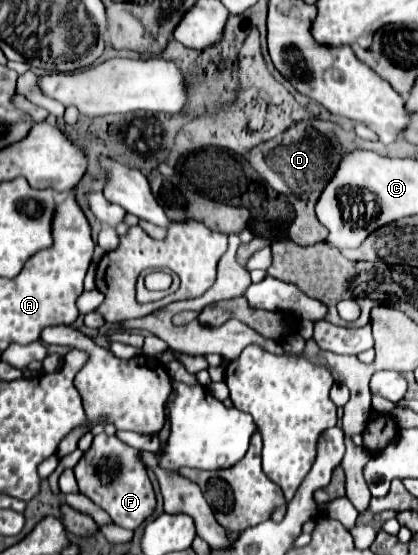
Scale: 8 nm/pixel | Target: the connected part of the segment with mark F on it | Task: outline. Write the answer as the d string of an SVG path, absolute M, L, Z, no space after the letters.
M95 436L91 448L75 466L75 478L79 484L79 492L89 496L97 506L109 512L111 520L121 528L135 530L155 510L153 486L149 482L145 464L139 458L139 452L121 442L117 436Z

